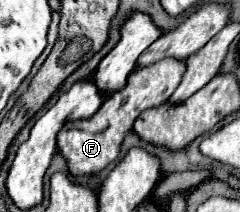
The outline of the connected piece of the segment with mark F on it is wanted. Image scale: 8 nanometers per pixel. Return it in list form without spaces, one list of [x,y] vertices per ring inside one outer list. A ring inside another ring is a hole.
[[[166,58],[166,60],[146,66],[146,68],[134,68],[132,74],[128,76],[126,86],[122,90],[110,94],[92,118],[64,124],[58,132],[56,146],[58,146],[58,152],[66,158],[68,172],[72,176],[94,174],[94,172],[100,172],[102,168],[106,168],[110,162],[114,162],[118,158],[124,136],[132,130],[134,120],[144,110],[164,104],[170,98],[170,94],[178,88],[184,72],[186,72],[184,62],[180,62],[176,58]]]

